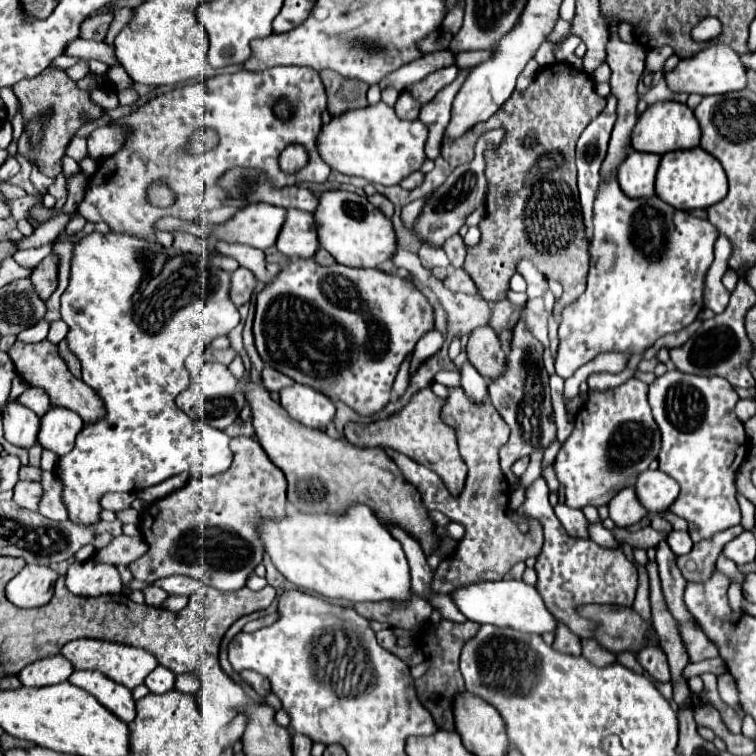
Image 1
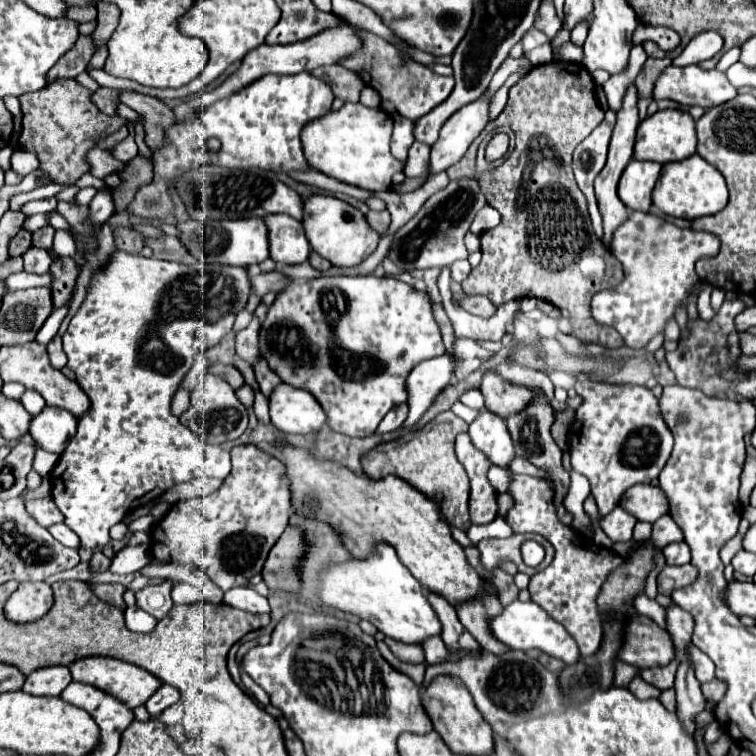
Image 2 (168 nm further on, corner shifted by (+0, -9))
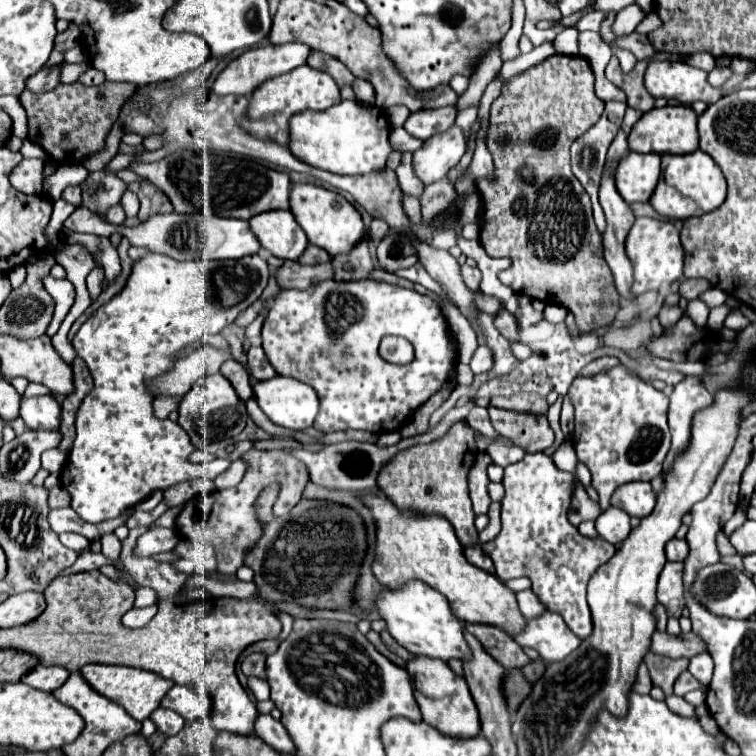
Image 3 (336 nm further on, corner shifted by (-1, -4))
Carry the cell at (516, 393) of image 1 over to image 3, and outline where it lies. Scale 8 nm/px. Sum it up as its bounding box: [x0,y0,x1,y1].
[569,479,601,525]

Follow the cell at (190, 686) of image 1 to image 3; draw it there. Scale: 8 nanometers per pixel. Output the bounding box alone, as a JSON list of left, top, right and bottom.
[151,709,185,735]

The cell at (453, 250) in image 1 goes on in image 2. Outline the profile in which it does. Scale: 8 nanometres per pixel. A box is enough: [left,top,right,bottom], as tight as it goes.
[452,260,470,282]

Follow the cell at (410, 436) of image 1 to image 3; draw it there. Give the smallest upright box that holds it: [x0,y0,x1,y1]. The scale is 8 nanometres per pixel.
[377,421,477,545]

